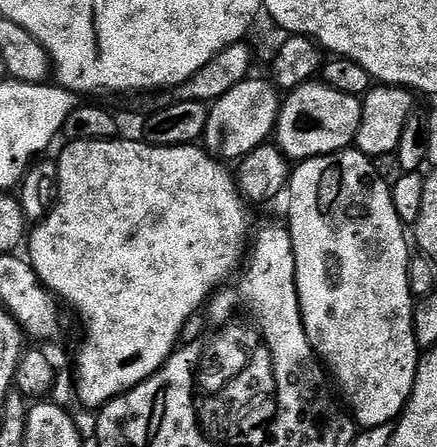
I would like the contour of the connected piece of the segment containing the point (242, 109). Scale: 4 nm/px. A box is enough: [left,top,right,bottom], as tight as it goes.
[204,78,280,162]

